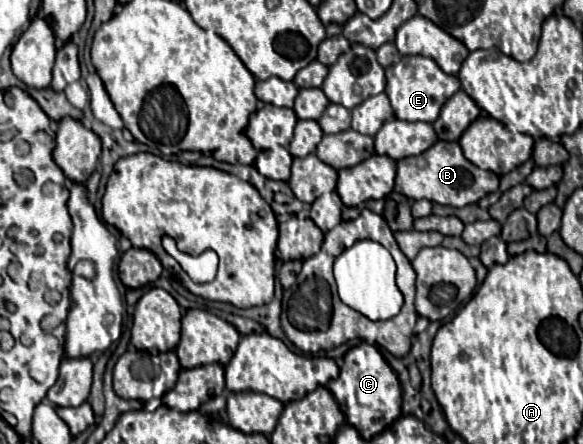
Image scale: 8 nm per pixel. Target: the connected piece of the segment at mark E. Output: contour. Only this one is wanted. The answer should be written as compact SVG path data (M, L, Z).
M404 56L398 64L386 68L386 96L390 98L394 116L408 122L434 122L442 104L460 88L456 76L448 76L440 66L426 56Z

